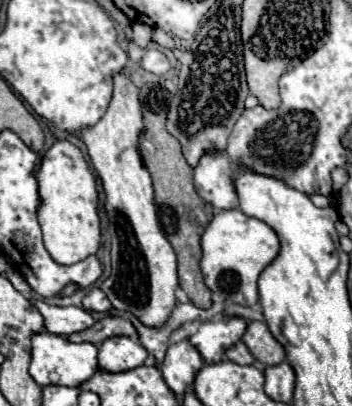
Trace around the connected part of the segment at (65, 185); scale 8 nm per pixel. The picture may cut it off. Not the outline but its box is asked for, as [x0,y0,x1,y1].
[39,139,101,265]

